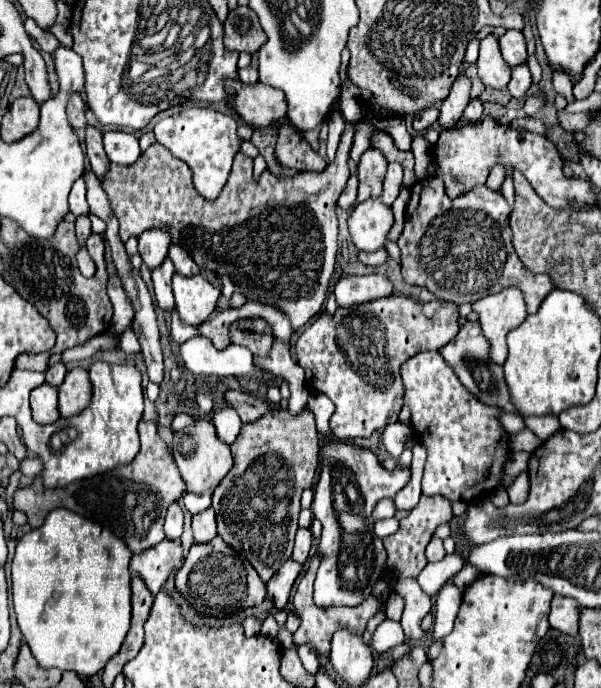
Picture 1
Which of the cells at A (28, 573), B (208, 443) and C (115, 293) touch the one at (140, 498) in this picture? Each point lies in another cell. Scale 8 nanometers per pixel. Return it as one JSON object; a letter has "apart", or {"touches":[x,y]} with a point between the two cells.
{"A":{"touches":[90,519]},"B":{"touches":[179,471]},"C":"apart"}

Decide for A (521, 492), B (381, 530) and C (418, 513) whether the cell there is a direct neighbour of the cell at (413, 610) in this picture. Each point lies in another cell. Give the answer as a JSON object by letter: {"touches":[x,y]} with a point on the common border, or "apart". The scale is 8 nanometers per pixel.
{"A":"apart","B":"apart","C":{"touches":[405,577]}}

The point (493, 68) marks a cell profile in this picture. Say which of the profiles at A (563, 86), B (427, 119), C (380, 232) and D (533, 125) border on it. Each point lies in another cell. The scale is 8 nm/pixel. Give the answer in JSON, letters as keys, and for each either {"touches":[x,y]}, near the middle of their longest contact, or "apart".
{"A":"apart","B":"apart","C":"apart","D":"apart"}

